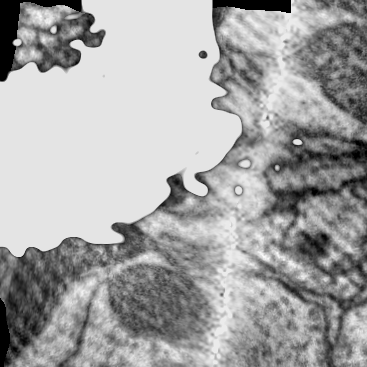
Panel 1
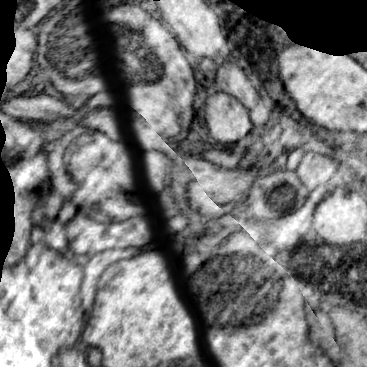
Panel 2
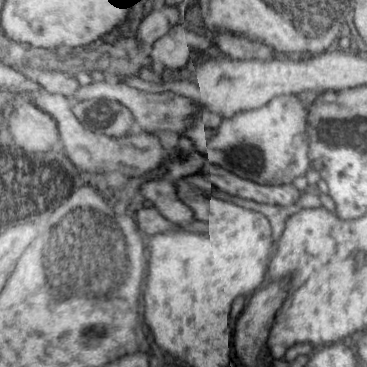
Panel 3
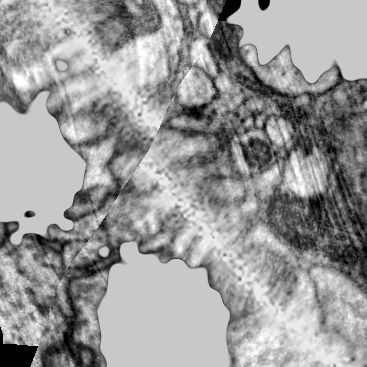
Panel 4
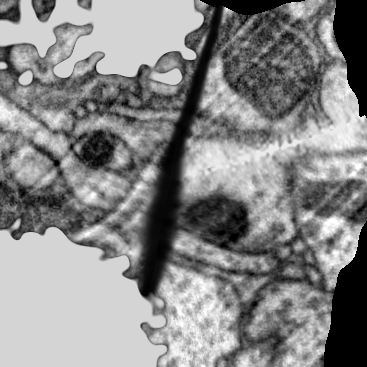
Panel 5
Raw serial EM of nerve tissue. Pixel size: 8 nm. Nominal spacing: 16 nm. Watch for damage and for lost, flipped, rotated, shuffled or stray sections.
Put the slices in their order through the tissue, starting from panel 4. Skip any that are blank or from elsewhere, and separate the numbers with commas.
4, 2, 1, 3, 5

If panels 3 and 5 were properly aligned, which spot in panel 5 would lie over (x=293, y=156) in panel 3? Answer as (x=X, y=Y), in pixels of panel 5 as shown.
(x=278, y=219)

